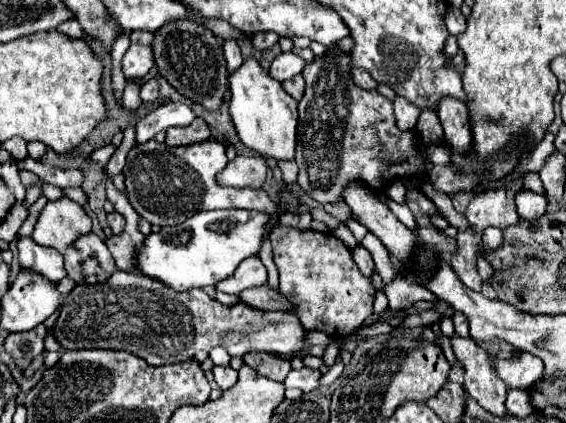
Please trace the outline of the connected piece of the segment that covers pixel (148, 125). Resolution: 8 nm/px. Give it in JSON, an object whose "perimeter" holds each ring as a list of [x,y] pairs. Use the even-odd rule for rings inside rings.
{"perimeter":[[[164,103],[138,121],[136,141],[146,143],[146,141],[154,139],[156,133],[166,131],[170,127],[190,125],[190,121],[194,121],[194,119],[196,119],[196,115],[192,113],[192,109],[188,105],[184,105],[184,103]]]}

